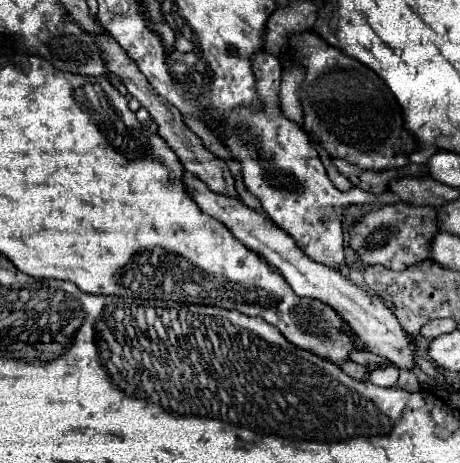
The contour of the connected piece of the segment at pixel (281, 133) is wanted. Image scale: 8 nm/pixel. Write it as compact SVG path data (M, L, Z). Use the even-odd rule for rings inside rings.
M256 56L254 72L258 78L258 92L264 110L254 112L250 108L240 108L228 114L224 144L230 150L232 158L242 164L244 184L254 196L260 198L264 212L284 232L288 232L312 260L318 260L332 268L340 268L340 264L344 264L344 234L340 224L342 208L352 202L372 204L378 200L378 194L370 194L360 188L340 192L330 182L324 164L318 160L318 152L310 146L308 134L300 130L298 124L284 118L280 110L280 70L280 60L276 56Z

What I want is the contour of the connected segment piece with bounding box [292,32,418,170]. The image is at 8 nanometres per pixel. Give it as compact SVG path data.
M314 32L292 38L292 50L308 70L300 90L304 128L332 154L332 158L344 158L364 170L402 168L410 164L410 154L418 150L416 136L406 132L400 104L376 72L326 44Z

